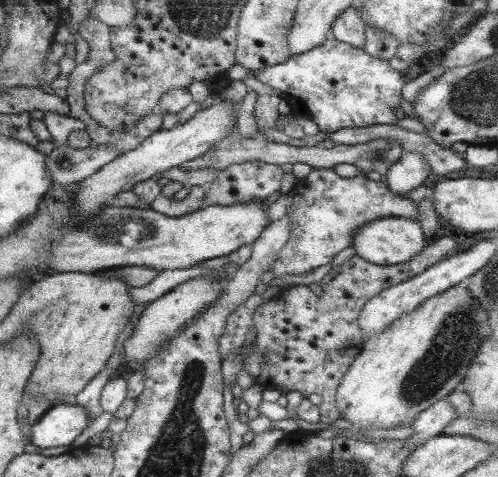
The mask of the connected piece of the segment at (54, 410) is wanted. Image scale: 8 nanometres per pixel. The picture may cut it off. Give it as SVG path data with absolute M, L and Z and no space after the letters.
M60 402L42 415L28 438L38 448L68 446L90 424L90 416L82 406Z

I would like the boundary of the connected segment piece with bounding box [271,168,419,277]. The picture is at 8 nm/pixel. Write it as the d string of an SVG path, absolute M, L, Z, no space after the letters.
M312 168L289 195L292 197L287 212L291 221L290 240L271 266L276 277L312 274L316 268L332 263L339 252L353 246L354 234L370 222L389 217L417 221L419 216L419 206L413 200L394 195L384 180L374 182L364 174L341 178L332 168Z

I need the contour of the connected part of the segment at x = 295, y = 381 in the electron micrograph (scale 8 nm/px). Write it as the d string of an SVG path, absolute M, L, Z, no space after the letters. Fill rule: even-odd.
M444 236L431 240L414 259L398 265L377 266L355 255L344 264L333 266L323 281L315 286L294 285L282 289L279 295L255 310L253 324L258 329L258 334L251 349L242 346L232 350L222 361L226 386L234 386L234 376L241 370L252 375L256 384L266 384L268 356L268 388L298 390L304 399L310 394L320 395L325 402L319 408L320 420L332 424L340 418L337 408L338 385L365 346L364 335L358 323L364 306L382 290L409 281L429 266L454 256L460 249L460 242Z

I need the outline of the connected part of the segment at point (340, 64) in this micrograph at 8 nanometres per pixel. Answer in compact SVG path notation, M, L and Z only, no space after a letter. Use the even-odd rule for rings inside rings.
M334 36L308 52L292 55L283 63L252 71L264 84L274 88L291 106L291 112L310 118L323 133L372 125L397 124L394 114L400 104L405 82L400 71L380 58L372 58L362 48L339 41Z

